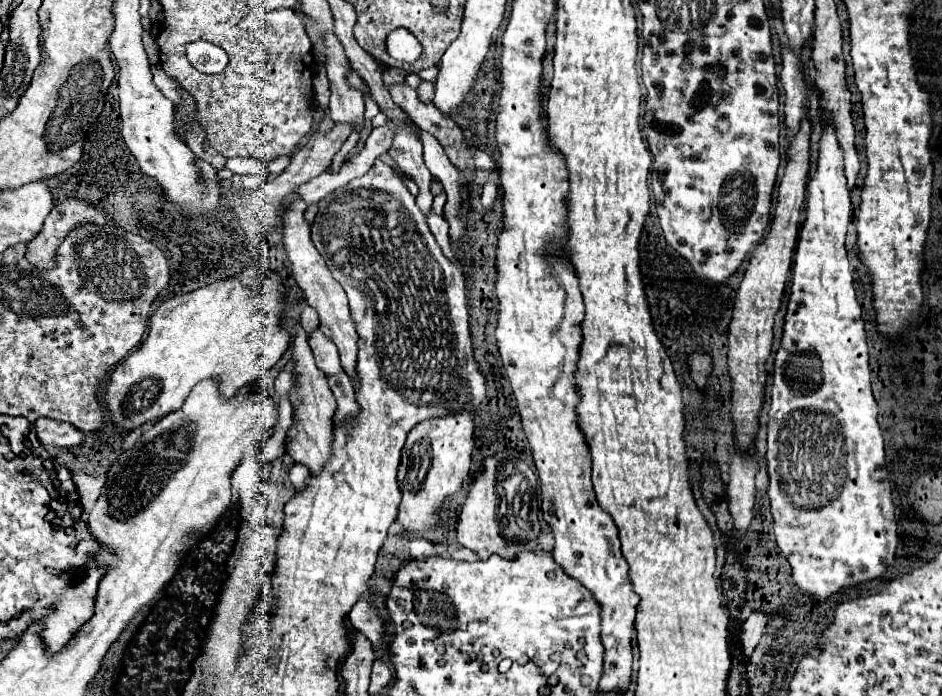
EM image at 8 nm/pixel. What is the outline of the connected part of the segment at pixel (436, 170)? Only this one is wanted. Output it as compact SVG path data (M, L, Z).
M417 129L417 133L419 133L419 139L423 141L423 147L425 147L425 165L431 171L431 175L443 185L445 195L447 195L445 219L449 221L449 233L459 235L459 227L463 227L463 223L459 223L459 219L457 219L461 171L457 167L453 167L453 163L445 155L443 147L439 145L439 141L433 135L429 135L427 131L421 131L421 129Z

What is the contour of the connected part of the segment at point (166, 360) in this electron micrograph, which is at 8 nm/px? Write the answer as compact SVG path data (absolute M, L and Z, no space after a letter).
M247 267L235 279L215 281L197 291L161 303L161 307L151 317L149 335L143 345L125 361L121 361L107 381L103 401L111 413L109 423L117 429L117 433L141 429L145 423L157 421L181 409L191 389L203 379L215 379L219 383L221 397L229 399L241 387L263 377L281 359L281 355L287 351L287 343L291 341L287 331L281 329L283 291L285 287L275 273L261 273L257 267Z

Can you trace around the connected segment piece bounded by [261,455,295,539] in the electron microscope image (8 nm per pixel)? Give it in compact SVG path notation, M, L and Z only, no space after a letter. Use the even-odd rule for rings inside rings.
M283 455L279 459L275 459L271 463L271 471L268 478L268 487L261 487L261 494L264 496L264 500L267 500L268 503L262 503L261 509L265 512L265 519L271 524L268 524L268 527L274 529L275 535L278 539L278 530L275 530L275 527L280 527L283 521L283 509L287 501L295 495L295 487L293 483L289 481L289 467L293 465L293 459L289 455Z

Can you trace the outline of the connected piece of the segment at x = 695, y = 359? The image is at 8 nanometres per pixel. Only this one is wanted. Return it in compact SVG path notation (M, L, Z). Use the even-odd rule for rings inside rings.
M695 351L693 355L691 355L691 359L689 359L689 365L691 365L691 375L693 375L693 379L697 381L697 385L699 387L705 387L705 383L707 383L707 375L711 373L711 357L709 355L705 355L705 353L701 353L701 351Z

